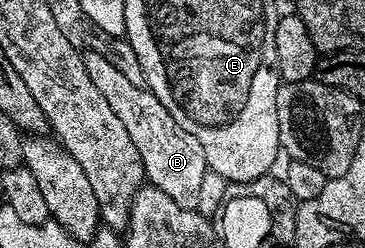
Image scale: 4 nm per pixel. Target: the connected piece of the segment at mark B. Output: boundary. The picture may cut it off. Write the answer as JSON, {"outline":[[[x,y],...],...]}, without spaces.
{"outline":[[[87,53],[83,62],[85,71],[89,71],[89,79],[97,83],[97,91],[101,91],[109,107],[113,107],[113,115],[117,115],[117,119],[125,123],[125,131],[129,131],[129,139],[133,139],[141,155],[146,180],[165,191],[165,195],[169,195],[173,203],[197,210],[201,182],[209,170],[205,155],[194,137],[190,137],[177,124],[169,111],[165,111],[165,107],[152,95],[150,89],[129,83],[123,72],[113,63],[109,63],[109,59],[96,53]]]}

